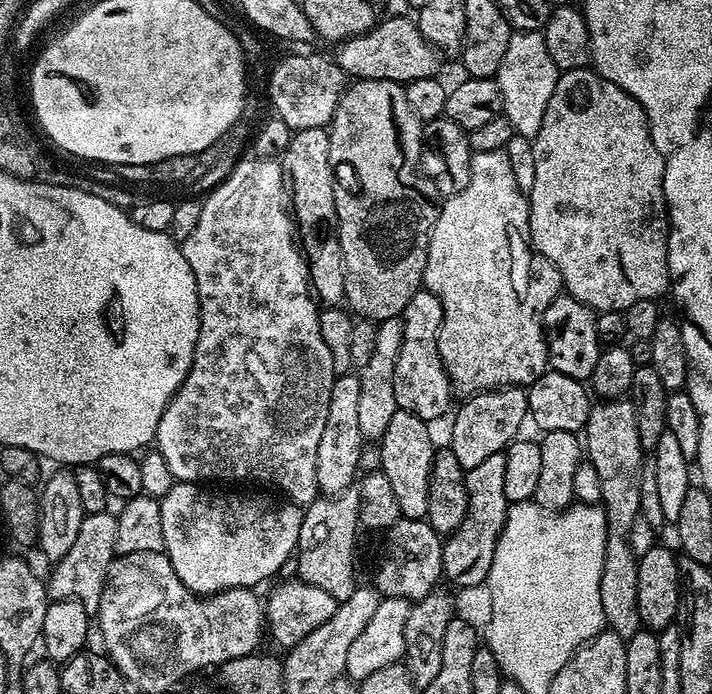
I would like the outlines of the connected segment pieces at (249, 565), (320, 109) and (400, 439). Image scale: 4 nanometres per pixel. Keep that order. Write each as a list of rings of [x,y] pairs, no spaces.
[[[176,482],[159,499],[162,510],[164,555],[170,558],[174,574],[197,596],[212,596],[226,588],[251,588],[268,580],[284,563],[293,559],[304,513],[301,505],[291,502],[275,504],[260,496],[243,496],[240,492],[207,492],[200,484]]]
[[[288,56],[280,60],[272,68],[272,77],[268,80],[268,96],[272,99],[275,119],[286,122],[293,130],[301,132],[311,128],[327,128],[334,118],[334,110],[338,106],[340,96],[346,87],[346,77],[335,59],[324,56]]]
[[[399,410],[390,418],[386,434],[378,441],[380,447],[379,471],[390,478],[390,486],[398,498],[400,515],[406,520],[422,520],[427,514],[427,494],[430,483],[430,468],[434,453],[432,436],[428,433],[429,425],[409,412]]]

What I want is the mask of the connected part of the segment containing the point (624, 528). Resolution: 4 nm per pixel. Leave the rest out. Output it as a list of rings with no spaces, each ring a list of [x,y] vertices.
[[[631,399],[605,400],[593,403],[586,426],[582,429],[586,441],[586,459],[598,470],[598,482],[602,486],[600,504],[606,514],[608,537],[606,538],[606,558],[602,562],[602,614],[605,625],[627,642],[636,632],[641,631],[640,615],[638,614],[638,553],[632,547],[632,531],[634,522],[641,519],[640,503],[646,492],[646,449],[638,442],[638,422],[636,407]]]

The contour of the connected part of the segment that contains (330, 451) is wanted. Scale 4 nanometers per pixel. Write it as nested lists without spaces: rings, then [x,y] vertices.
[[[337,375],[330,390],[330,410],[326,410],[326,427],[318,441],[318,470],[316,487],[325,496],[337,496],[342,490],[353,487],[360,468],[360,447],[366,444],[362,430],[358,427],[358,397],[362,391],[359,375]]]

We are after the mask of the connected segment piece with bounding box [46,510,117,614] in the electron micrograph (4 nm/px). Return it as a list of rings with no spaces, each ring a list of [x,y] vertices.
[[[105,510],[98,514],[85,515],[82,530],[74,538],[74,546],[66,550],[61,560],[55,561],[52,577],[47,577],[46,587],[52,600],[77,600],[86,606],[90,614],[99,613],[100,599],[104,584],[108,580],[108,570],[117,555],[116,516]]]

